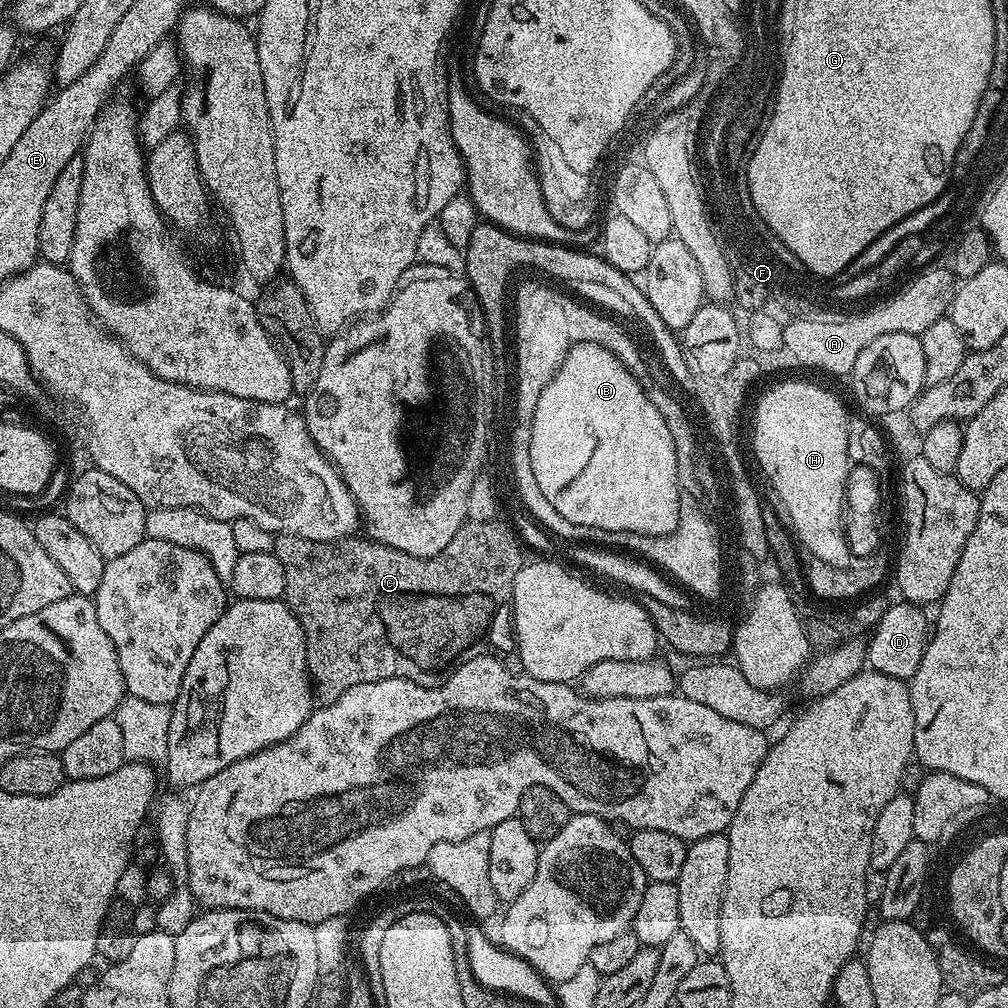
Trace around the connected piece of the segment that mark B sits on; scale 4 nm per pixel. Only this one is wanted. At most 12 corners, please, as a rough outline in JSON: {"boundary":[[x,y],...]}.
{"boundary":[[576,344],[534,406],[546,502],[679,529],[674,438],[645,385]]}

